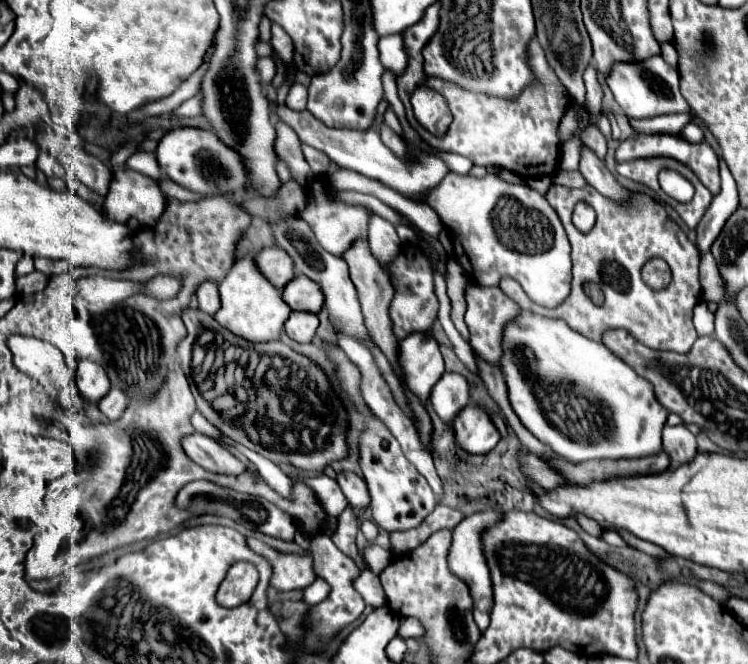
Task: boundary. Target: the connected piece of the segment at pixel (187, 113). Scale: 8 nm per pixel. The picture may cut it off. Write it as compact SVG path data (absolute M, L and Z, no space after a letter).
M198 91L192 99L184 101L184 103L176 109L176 113L182 115L182 117L196 117L196 115L202 113L202 103L204 103L204 97L202 97L202 91Z

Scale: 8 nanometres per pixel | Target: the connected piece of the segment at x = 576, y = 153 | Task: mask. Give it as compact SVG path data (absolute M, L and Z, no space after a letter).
M570 139L562 145L558 167L562 171L572 171L578 167L578 161L580 161L580 139Z

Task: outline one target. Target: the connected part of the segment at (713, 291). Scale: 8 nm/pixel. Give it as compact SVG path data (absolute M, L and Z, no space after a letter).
M704 253L702 261L700 261L700 283L702 283L702 299L704 301L726 301L724 295L724 285L722 285L722 277L718 273L716 261L712 257L712 253Z

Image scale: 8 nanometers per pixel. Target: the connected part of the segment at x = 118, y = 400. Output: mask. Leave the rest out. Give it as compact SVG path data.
M110 389L110 393L98 403L98 407L100 407L100 411L110 419L110 421L116 421L116 419L120 419L122 415L124 415L124 411L126 411L126 407L128 407L128 399L126 399L126 395L122 393L122 389Z

